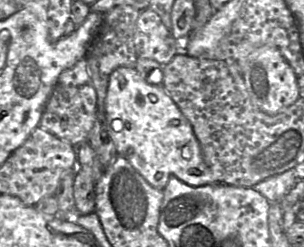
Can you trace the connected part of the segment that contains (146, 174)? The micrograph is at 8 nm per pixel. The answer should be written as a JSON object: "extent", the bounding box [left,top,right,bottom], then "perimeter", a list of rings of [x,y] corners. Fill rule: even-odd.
{"extent":[105,67,219,191],"perimeter":[[[119,67],[110,74],[105,115],[118,155],[124,157],[151,186],[164,191],[172,176],[191,186],[219,183],[203,159],[189,120],[162,85],[147,83],[136,68]]]}

